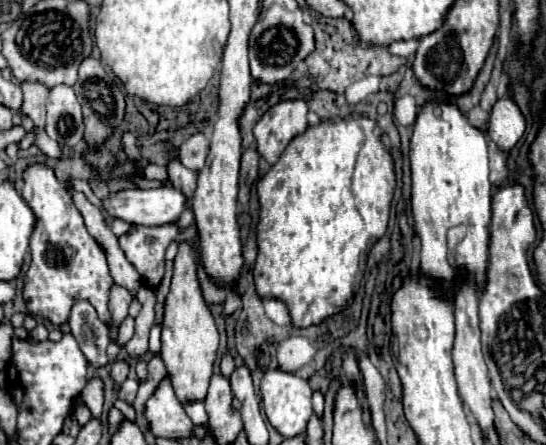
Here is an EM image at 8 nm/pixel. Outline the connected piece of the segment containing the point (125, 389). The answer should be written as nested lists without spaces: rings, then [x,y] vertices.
[[[127,378],[119,388],[119,400],[125,400],[127,404],[133,404],[135,396],[137,396],[137,388],[139,388],[139,382]]]

